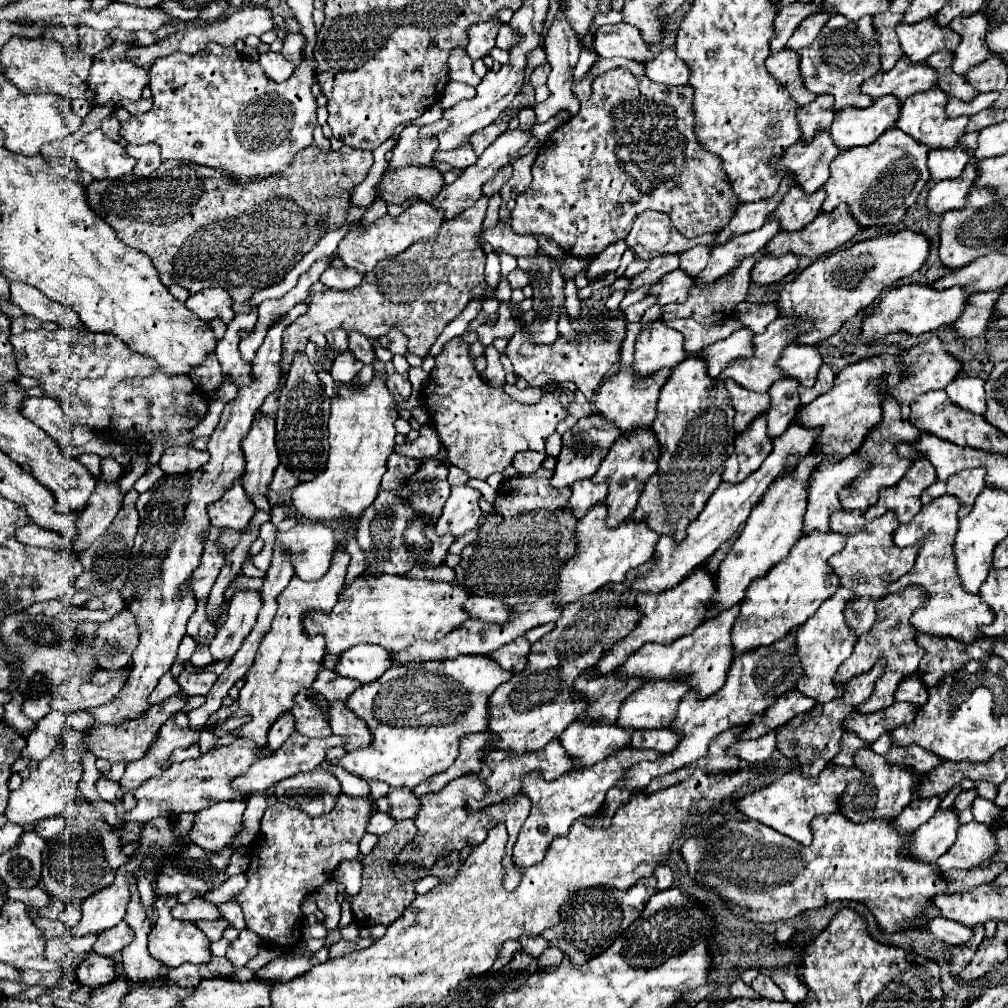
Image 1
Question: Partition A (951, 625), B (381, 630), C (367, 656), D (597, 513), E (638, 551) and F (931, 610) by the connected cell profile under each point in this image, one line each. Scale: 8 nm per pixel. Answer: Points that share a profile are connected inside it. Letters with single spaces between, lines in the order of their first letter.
A F
B
C
D E

